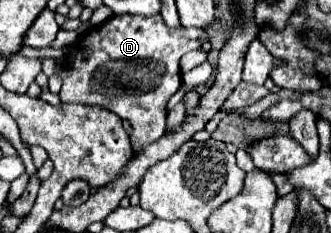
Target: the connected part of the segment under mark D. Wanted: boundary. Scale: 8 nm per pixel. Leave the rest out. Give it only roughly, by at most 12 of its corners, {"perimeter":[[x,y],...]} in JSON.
{"perimeter":[[111,16],[63,58],[63,102],[103,106],[133,148],[165,134],[181,56],[207,40],[161,16]]}

